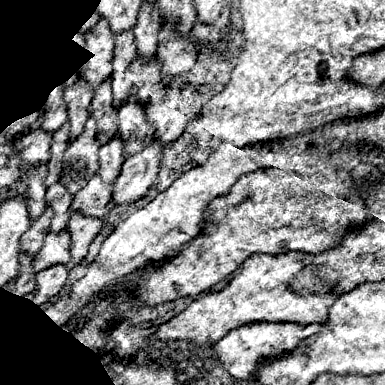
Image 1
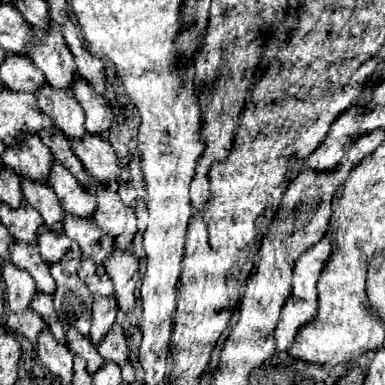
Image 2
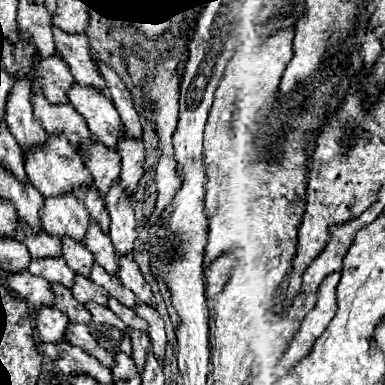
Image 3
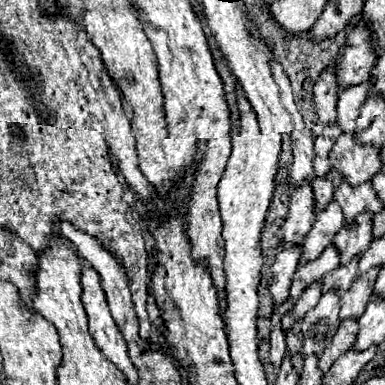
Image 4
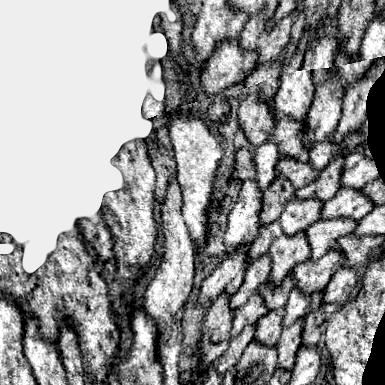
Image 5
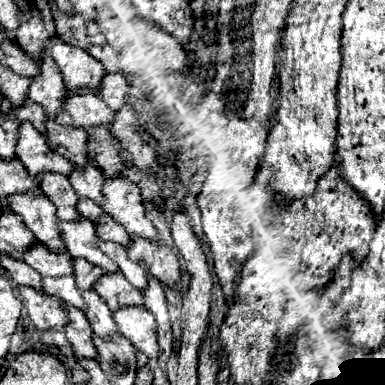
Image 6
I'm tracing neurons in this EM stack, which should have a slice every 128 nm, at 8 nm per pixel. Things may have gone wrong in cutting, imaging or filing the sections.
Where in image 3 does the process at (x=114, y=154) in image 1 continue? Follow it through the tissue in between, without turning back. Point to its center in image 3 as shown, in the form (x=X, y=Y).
(x=128, y=315)

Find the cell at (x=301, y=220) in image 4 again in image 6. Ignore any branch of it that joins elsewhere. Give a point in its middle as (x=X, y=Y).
(x=160, y=260)

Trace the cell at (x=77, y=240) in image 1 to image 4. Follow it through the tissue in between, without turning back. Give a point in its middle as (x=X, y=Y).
(x=285, y=384)

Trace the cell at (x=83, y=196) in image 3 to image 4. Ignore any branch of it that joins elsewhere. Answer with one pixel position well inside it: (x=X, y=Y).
(x=322, y=189)

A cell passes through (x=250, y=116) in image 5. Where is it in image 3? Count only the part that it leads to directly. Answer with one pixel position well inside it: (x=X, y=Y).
(x=75, y=51)

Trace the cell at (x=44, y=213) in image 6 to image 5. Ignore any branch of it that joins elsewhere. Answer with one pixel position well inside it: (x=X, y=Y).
(x=321, y=235)

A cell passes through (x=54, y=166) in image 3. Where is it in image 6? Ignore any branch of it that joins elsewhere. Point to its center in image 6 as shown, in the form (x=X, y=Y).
(x=57, y=187)

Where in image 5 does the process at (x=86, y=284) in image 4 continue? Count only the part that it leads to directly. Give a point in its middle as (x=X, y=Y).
(x=45, y=362)

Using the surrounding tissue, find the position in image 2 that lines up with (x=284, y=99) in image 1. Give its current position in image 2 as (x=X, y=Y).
(x=196, y=92)

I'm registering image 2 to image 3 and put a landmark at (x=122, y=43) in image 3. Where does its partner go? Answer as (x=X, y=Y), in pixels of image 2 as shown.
(x=96, y=14)

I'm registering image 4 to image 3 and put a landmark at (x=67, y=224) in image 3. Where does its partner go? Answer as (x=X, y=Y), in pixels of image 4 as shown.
(x=364, y=184)

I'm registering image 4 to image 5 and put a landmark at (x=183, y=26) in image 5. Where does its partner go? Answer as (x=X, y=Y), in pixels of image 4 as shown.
(x=230, y=14)

